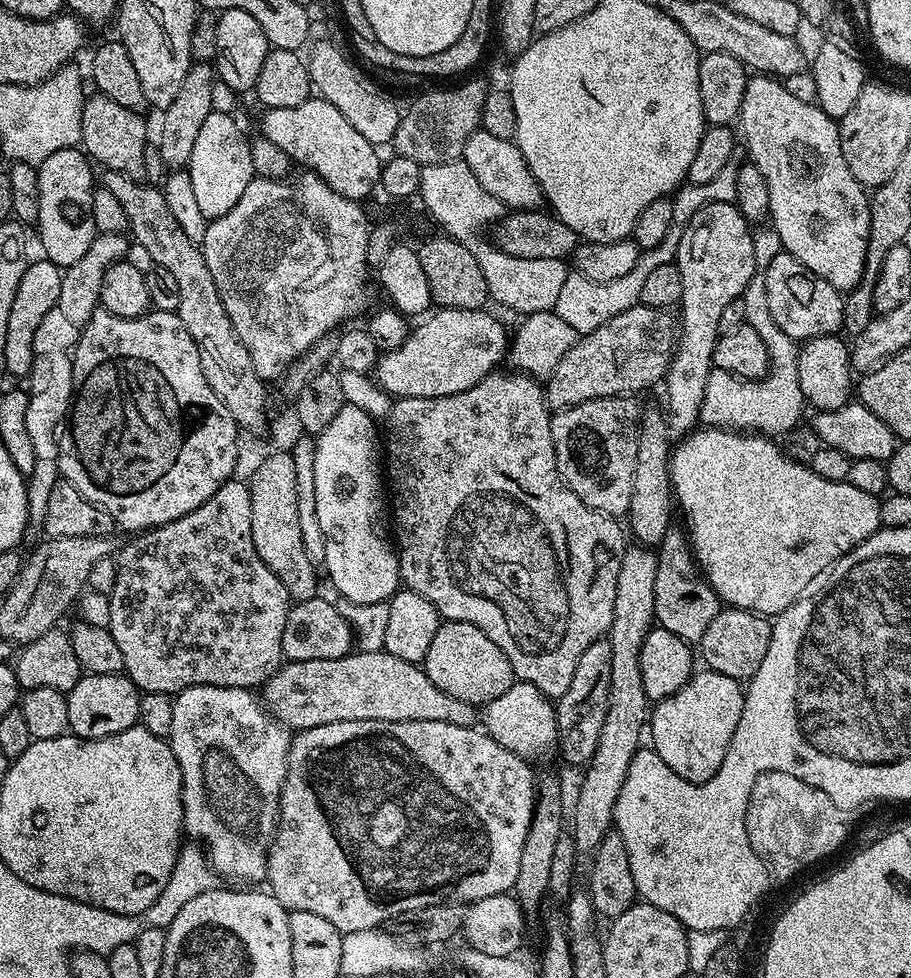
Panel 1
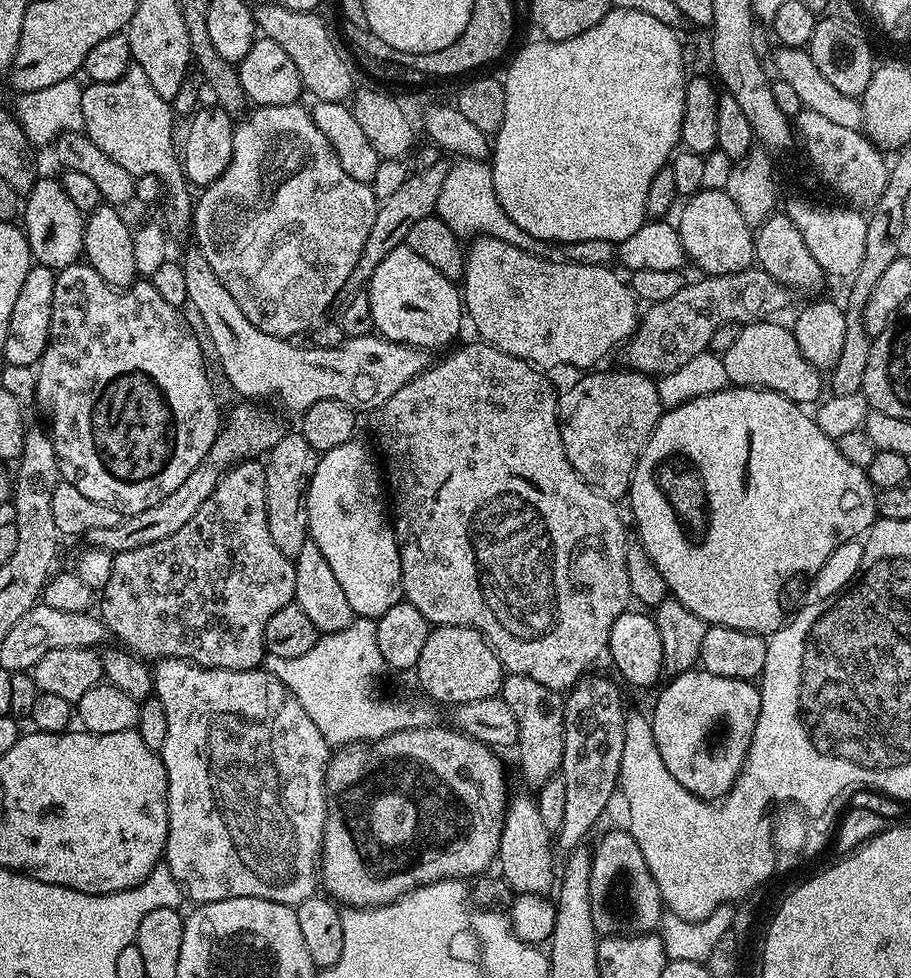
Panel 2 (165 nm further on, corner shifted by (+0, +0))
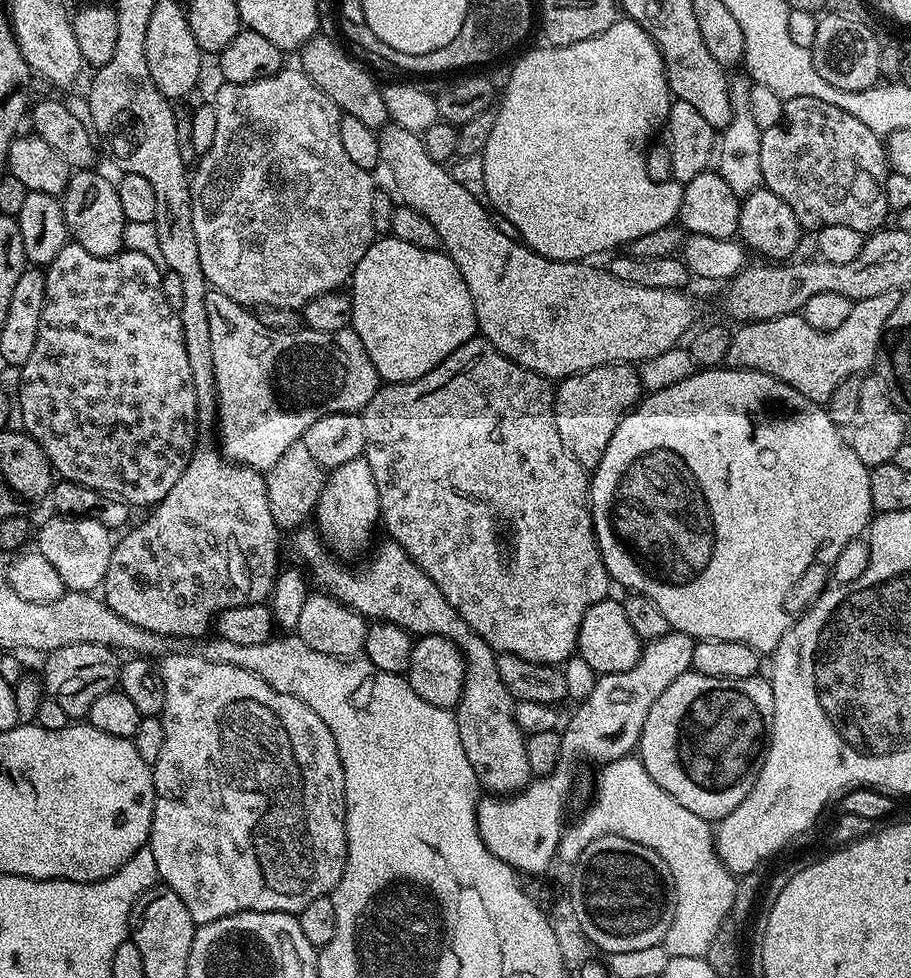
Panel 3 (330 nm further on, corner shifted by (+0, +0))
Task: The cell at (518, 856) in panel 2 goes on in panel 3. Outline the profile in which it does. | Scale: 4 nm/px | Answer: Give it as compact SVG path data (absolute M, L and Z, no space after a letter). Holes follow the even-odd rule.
M315 527L297 528L291 536L295 563L306 569L317 589L342 601L347 608L353 608L369 621L402 626L402 630L416 638L441 636L458 646L464 656L464 685L454 715L462 750L466 750L466 758L470 758L470 766L474 766L481 789L492 794L523 792L533 774L526 758L525 733L521 732L512 713L514 697L498 675L498 654L487 642L478 638L470 626L466 626L458 610L442 598L442 590L434 586L430 577L409 558L406 550L402 550L398 542L384 538L381 544L379 541L375 545L361 568L348 569L344 565L347 563L341 562L329 551Z

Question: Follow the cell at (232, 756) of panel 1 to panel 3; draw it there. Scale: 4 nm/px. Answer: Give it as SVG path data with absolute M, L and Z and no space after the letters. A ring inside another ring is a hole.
M186 651L165 655L159 669L160 675L164 677L166 690L162 716L167 723L164 726L164 752L157 758L152 769L156 805L150 847L154 862L158 866L160 880L170 890L174 890L174 894L178 894L182 902L186 902L186 910L190 910L190 918L197 926L239 912L298 914L303 908L310 906L310 902L332 893L338 886L346 866L348 835L344 829L344 771L338 746L334 742L334 734L330 734L326 722L322 722L322 718L318 718L318 714L314 714L314 710L310 710L310 706L306 706L298 698L274 690L269 684L262 682L262 678L239 666L210 662L191 651Z

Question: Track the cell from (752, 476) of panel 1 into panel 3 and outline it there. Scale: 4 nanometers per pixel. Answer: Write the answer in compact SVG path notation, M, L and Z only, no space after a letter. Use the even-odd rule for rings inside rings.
M721 366L718 368L702 368L692 373L690 378L682 378L682 382L674 382L674 386L666 386L666 390L658 390L657 392L647 393L636 405L632 411L627 412L622 418L622 422L618 422L618 430L614 430L614 438L610 438L610 446L606 446L606 450L602 454L602 458L598 462L598 466L590 476L590 507L592 510L592 525L596 531L596 541L598 542L598 550L602 554L602 562L606 566L609 577L613 581L616 580L622 587L628 588L629 593L637 592L646 598L650 598L650 602L654 602L654 606L658 606L658 610L662 610L662 614L666 617L669 629L673 632L681 632L692 637L693 640L729 640L730 642L742 642L746 646L750 646L754 651L761 654L771 654L775 652L778 642L782 642L782 638L786 634L790 623L790 615L788 616L788 608L784 603L788 600L788 595L792 592L792 587L803 578L808 572L808 567L817 560L820 564L828 564L831 560L836 560L844 552L844 547L851 540L856 540L865 535L866 529L869 527L870 521L874 516L872 507L872 499L870 498L870 469L858 459L858 454L854 454L851 443L846 439L841 429L833 422L828 413L827 407L808 400L802 394L798 394L798 390L794 390L794 386L786 386L786 382L782 382L778 378L774 378L770 374L762 374L755 372L749 368L729 368ZM775 404L781 404L790 411L785 416L771 416L768 408L772 408Z

